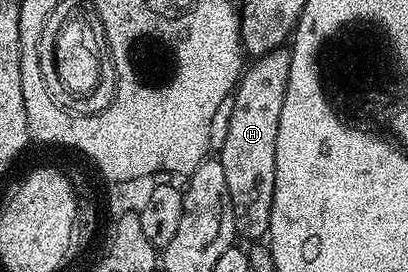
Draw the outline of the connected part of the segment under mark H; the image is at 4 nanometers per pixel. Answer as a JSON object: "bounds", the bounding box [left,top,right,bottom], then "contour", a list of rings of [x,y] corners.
{"bounds":[220,48,292,240],"contour":[[[279,48],[259,54],[254,62],[243,69],[232,95],[232,120],[228,120],[228,140],[224,140],[220,161],[224,168],[224,181],[228,184],[228,196],[234,209],[234,228],[239,235],[250,240],[267,237],[272,220],[272,200],[276,188],[276,132],[280,128],[280,111],[284,109],[284,92],[288,92],[288,72],[292,72],[292,56],[289,49]]]}

